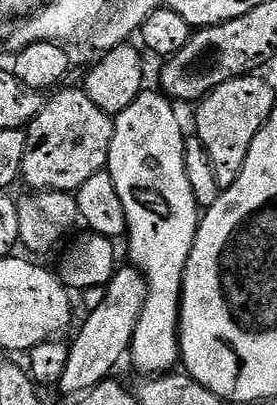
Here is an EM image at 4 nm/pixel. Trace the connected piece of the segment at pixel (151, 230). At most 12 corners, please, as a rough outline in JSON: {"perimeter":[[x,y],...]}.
{"perimeter":[[162,93],[114,115],[106,173],[147,279],[129,362],[180,365],[183,273],[201,221]]}

